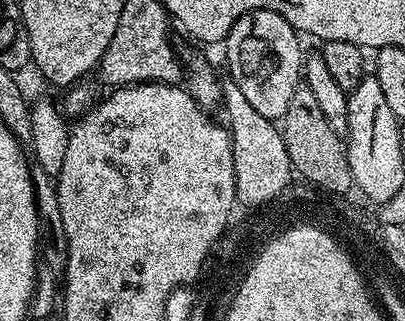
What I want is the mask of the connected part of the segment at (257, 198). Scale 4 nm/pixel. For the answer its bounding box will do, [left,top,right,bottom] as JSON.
[221,78,291,203]

